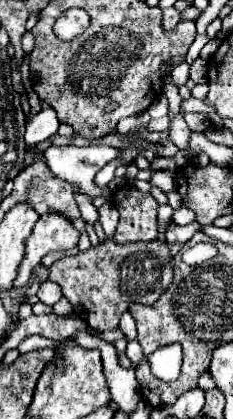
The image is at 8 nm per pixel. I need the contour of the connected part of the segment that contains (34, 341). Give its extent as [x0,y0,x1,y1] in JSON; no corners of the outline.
[19,335,55,353]

